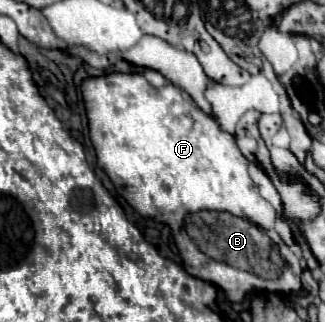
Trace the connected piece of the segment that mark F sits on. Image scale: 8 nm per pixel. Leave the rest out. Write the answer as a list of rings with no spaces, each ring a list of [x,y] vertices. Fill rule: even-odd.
[[[132,65],[136,72],[105,73],[81,81],[81,95],[89,119],[89,137],[97,153],[97,165],[109,175],[117,193],[143,217],[167,223],[179,247],[183,267],[193,277],[199,277],[219,287],[227,301],[241,301],[253,289],[303,293],[299,283],[301,267],[297,257],[281,243],[281,257],[291,265],[293,273],[288,283],[288,268],[277,279],[263,279],[253,273],[235,269],[215,261],[189,245],[189,235],[183,229],[187,213],[195,211],[229,211],[235,217],[251,219],[257,227],[273,231],[277,211],[265,201],[247,173],[247,161],[241,155],[235,137],[221,131],[217,121],[205,115],[185,92],[171,85],[164,77],[157,79],[155,70]]]

